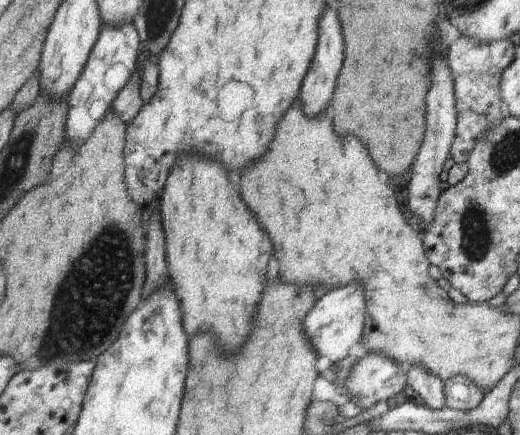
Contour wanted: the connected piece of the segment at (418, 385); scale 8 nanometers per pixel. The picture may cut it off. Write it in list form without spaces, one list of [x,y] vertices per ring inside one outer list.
[[[410,364],[406,369],[407,385],[422,398],[423,405],[432,410],[445,407],[443,381],[432,373],[427,373],[420,365]]]

